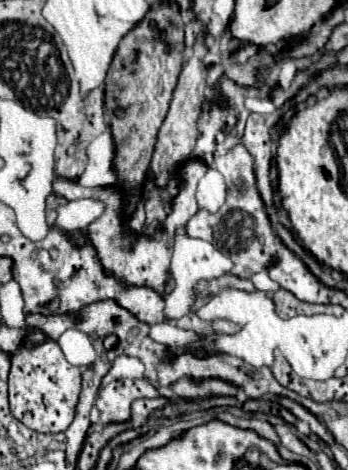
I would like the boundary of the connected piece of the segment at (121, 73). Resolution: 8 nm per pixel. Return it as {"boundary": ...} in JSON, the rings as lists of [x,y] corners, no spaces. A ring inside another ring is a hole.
{"boundary":[[[161,4],[121,40],[113,64],[105,80],[105,116],[111,118],[111,134],[115,142],[113,168],[119,184],[125,182],[127,192],[135,194],[143,182],[153,156],[157,132],[167,116],[167,108],[177,86],[183,58],[183,20],[171,4]]]}

